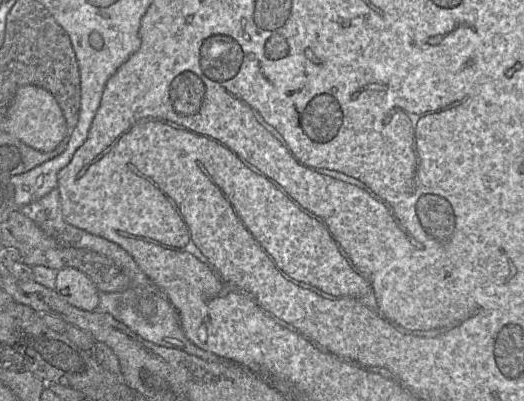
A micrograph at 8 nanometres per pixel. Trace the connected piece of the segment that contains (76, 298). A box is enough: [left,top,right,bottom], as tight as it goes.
[55,268,99,311]

